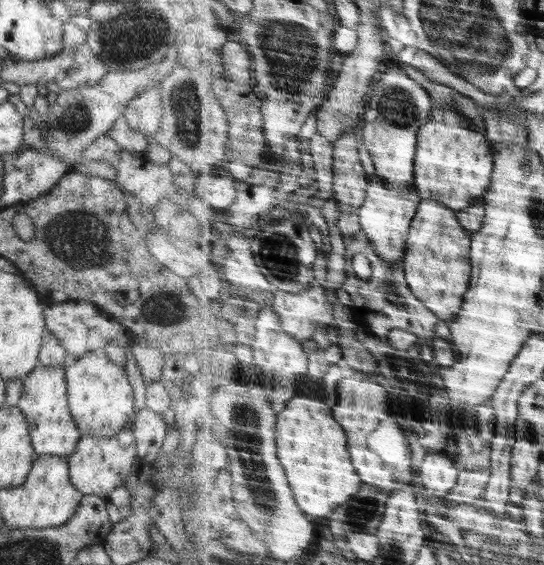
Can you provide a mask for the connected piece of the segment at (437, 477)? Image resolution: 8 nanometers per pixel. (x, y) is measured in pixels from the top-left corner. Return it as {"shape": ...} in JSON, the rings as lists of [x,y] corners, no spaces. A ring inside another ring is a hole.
{"shape":[[[429,454],[421,470],[427,488],[439,496],[447,496],[457,486],[459,468],[445,454]]]}

